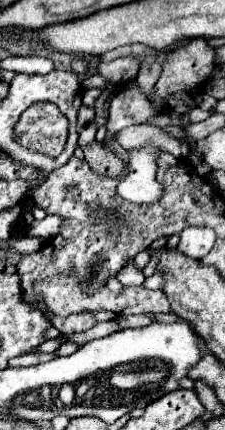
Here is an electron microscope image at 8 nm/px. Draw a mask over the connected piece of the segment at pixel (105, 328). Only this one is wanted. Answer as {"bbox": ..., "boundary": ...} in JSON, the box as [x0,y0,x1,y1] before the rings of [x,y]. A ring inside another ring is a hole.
{"bbox":[66,321,122,343],"boundary":[[[106,321],[106,323],[98,323],[96,327],[92,327],[92,329],[86,331],[86,333],[74,333],[74,335],[70,335],[70,337],[66,337],[66,339],[68,339],[68,341],[76,341],[76,343],[84,343],[84,341],[92,341],[92,339],[96,339],[96,337],[108,337],[108,335],[120,331],[120,329],[122,329],[122,327],[118,327],[116,323]]]}

